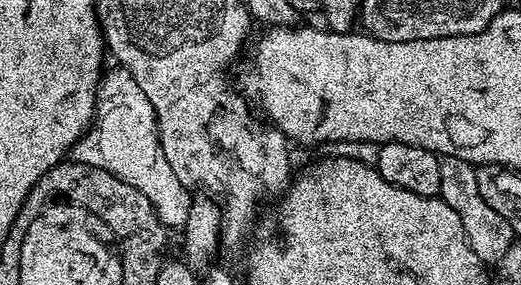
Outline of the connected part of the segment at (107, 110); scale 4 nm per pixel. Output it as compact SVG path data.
M114 65L103 74L98 89L98 106L94 118L80 138L75 141L73 162L92 165L112 173L120 181L140 189L154 206L156 217L167 229L185 228L192 202L191 192L172 173L172 165L164 157L158 140L158 122L152 109L152 101L144 97L136 77L124 68Z

